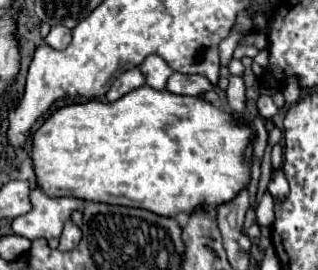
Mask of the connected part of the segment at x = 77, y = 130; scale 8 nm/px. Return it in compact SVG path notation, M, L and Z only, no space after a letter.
M141 86L117 102L101 102L101 100L87 100L77 104L67 104L63 108L57 108L49 118L39 126L39 130L33 134L33 148L31 148L31 160L35 166L35 176L39 188L47 196L73 196L79 200L91 200L91 202L105 202L105 204L121 204L121 206L135 206L145 208L161 216L175 216L181 210L191 214L197 206L219 206L223 202L229 202L237 196L239 190L243 190L249 182L249 166L251 166L251 130L247 124L235 122L227 112L221 112L213 104L191 98L191 96L177 96L167 90L153 90L151 86Z

